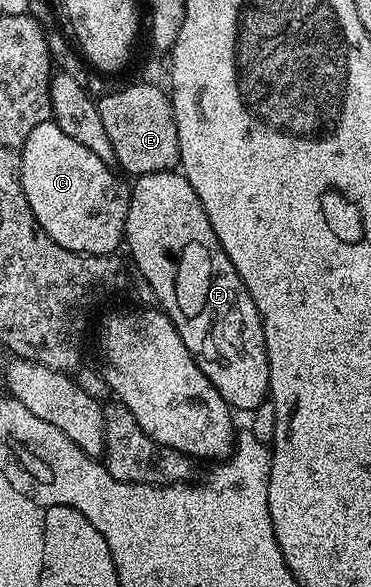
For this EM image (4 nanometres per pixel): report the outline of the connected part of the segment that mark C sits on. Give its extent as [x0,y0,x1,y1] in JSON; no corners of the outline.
[19,120,130,256]

